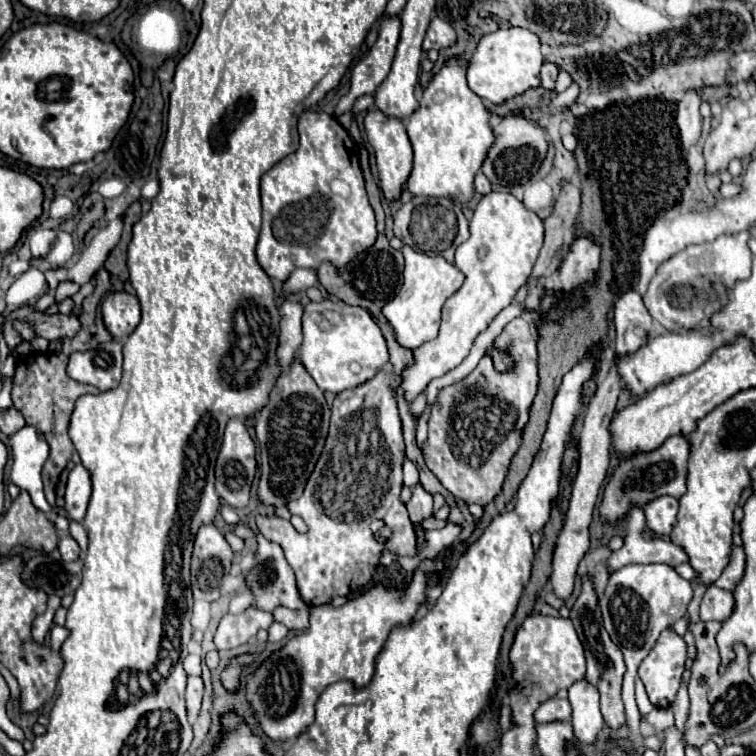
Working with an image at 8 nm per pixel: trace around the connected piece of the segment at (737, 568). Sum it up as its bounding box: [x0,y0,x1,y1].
[713,545,745,589]

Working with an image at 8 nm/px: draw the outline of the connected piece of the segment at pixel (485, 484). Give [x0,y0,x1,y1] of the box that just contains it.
[423,317,539,503]

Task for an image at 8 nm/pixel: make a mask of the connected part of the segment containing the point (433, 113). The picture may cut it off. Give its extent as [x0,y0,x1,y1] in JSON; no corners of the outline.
[403,55,493,203]

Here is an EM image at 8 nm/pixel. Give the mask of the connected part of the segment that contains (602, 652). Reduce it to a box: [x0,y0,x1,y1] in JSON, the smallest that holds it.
[569,575,625,729]

